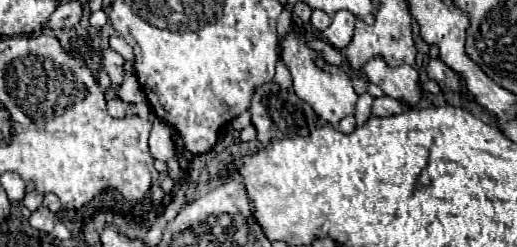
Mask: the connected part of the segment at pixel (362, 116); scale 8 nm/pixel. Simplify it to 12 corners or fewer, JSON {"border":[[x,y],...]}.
{"border":[[369,94],[359,96],[355,106],[357,124],[367,122],[371,116]]}

